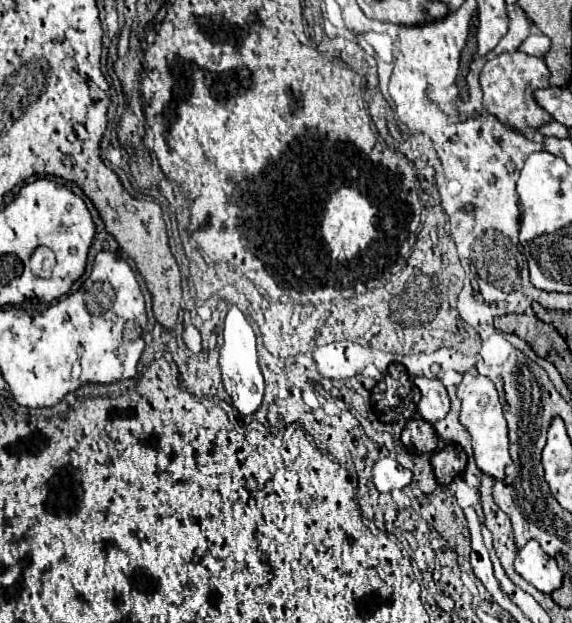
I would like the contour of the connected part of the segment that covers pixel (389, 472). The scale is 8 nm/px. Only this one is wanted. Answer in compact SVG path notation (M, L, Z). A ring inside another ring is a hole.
M393 456L381 458L373 466L373 482L379 492L391 492L391 490L401 490L407 488L413 480L413 472L403 468Z

